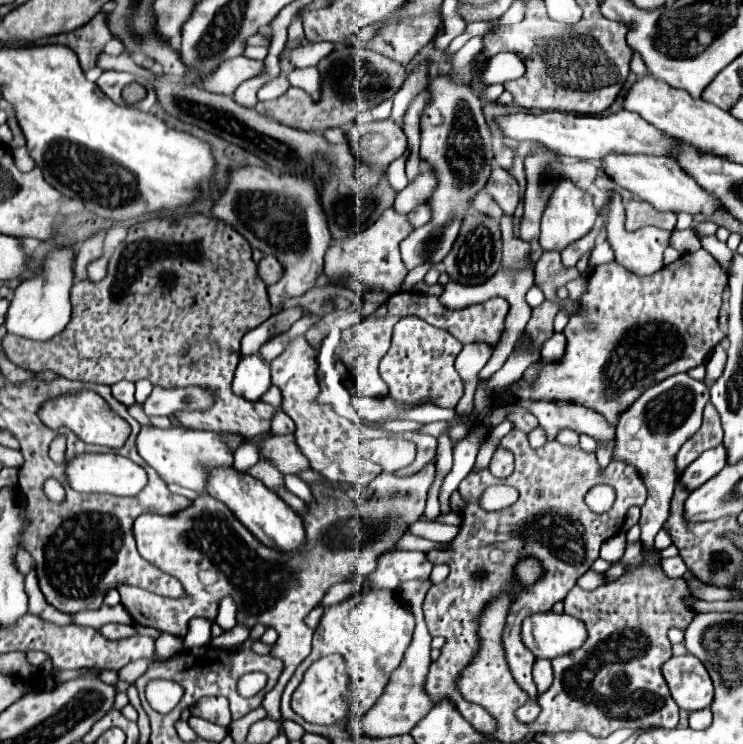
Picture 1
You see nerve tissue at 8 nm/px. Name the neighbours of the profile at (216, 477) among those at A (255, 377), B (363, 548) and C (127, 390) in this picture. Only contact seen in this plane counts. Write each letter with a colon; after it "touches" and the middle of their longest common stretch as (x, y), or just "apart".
A: apart
B: touches (265, 544)
C: apart

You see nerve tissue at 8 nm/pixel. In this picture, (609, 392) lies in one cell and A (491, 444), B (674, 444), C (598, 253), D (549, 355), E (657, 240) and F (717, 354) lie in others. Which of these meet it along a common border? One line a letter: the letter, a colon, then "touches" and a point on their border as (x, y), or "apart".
A: apart
B: touches (646, 389)
C: touches (604, 263)
D: touches (563, 350)
E: touches (635, 273)
F: touches (710, 352)

